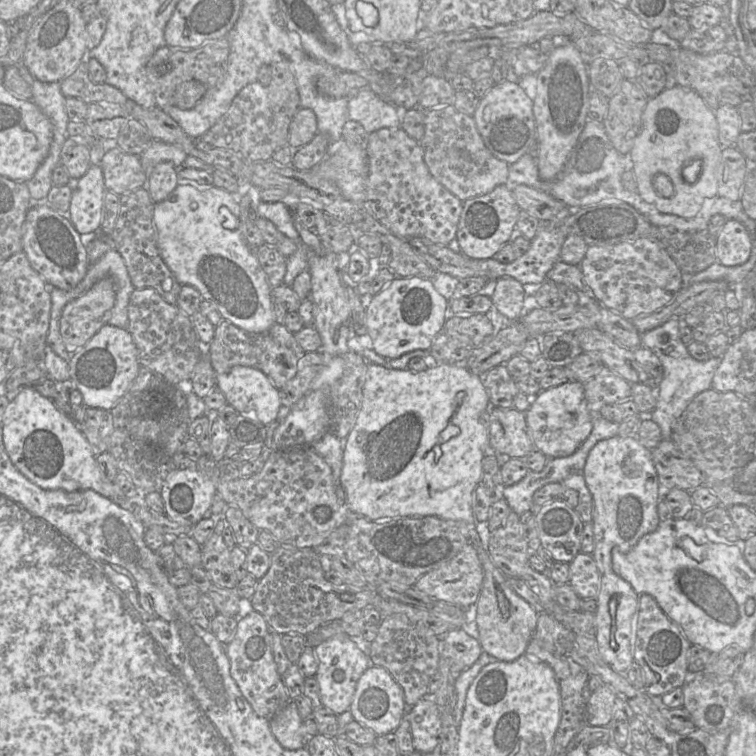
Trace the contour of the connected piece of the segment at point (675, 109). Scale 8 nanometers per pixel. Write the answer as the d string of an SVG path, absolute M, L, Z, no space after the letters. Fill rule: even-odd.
M680 85L665 88L648 100L642 113L642 127L629 152L637 182L637 193L661 213L684 218L694 217L707 198L718 195L716 171L722 149L715 111L703 98L694 90ZM696 164L701 164L700 175L694 183L688 183L683 176L692 176ZM656 173L669 177L674 186L672 197L664 198L655 191L652 179Z

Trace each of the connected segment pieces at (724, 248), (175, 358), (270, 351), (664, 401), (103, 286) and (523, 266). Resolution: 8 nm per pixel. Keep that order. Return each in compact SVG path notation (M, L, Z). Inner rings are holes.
M727 219L716 238L717 261L725 266L745 263L752 251L753 237L737 220Z
M153 288L134 289L127 307L128 328L138 351L140 366L161 376L168 384L184 385L192 378L203 345L187 316L177 305L165 301Z
M226 319L215 326L208 351L217 374L225 373L237 365L250 366L265 373L278 389L295 376L298 361L306 353L296 341L294 333L283 324L276 322L268 330L255 333L243 330Z
M673 318L640 335L642 346L654 352L664 368L664 378L657 385L657 404L651 412L651 419L660 427L663 439L671 439L673 424L692 399L711 388L712 379L722 359L716 357L710 357L707 361L694 359L680 339L679 329L682 323L682 319ZM663 334L666 335L664 340L661 337Z
M105 276L95 283L82 296L70 301L64 308L60 318L60 334L66 350L73 354L88 342L109 320L110 310L116 298L117 286L111 276Z
M565 207L555 218L549 221L540 221L536 235L530 240L529 249L520 257L516 258L512 263L504 264L498 262L495 258L485 260L471 260L471 267L475 270L484 271L485 277L497 280L502 276L510 276L521 284L542 284L547 280L547 273L560 261L560 252L562 245L566 239L566 235L562 232L562 224L564 219L574 210Z

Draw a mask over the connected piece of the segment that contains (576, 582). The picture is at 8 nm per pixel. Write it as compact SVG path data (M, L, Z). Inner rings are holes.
M581 551L569 563L569 584L581 599L596 600L601 579L592 554Z

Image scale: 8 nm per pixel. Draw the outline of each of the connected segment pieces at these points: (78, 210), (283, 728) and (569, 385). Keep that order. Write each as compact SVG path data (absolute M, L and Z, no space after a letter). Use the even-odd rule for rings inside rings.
M91 164L77 181L70 181L73 188L70 202L70 220L80 234L100 231L103 198L106 191L100 165Z
M289 701L269 721L269 725L273 736L283 748L291 751L304 748L303 719L294 702Z
M567 381L559 386L541 390L532 397L532 403L525 412L529 435L535 449L547 457L566 457L573 454L590 435L594 415L588 408L584 384Z

